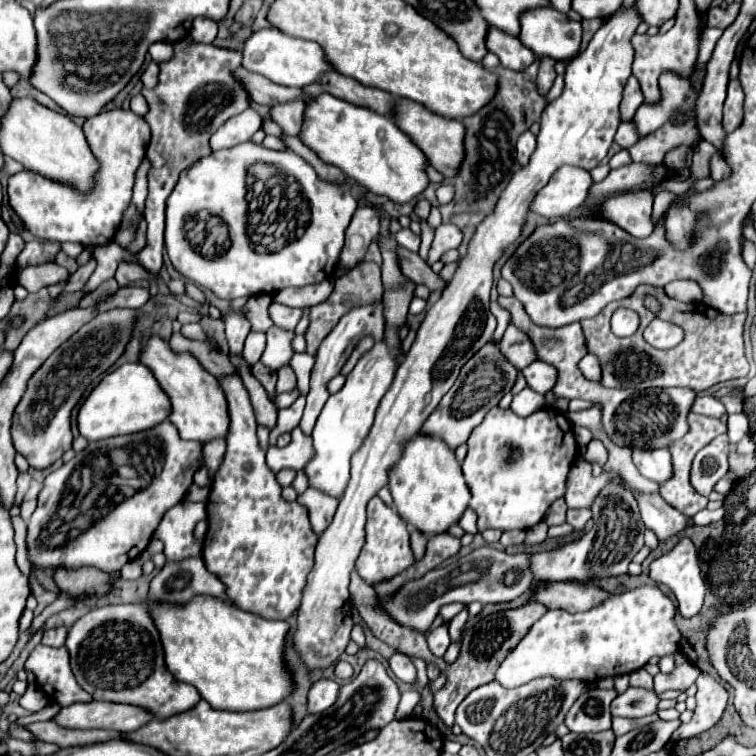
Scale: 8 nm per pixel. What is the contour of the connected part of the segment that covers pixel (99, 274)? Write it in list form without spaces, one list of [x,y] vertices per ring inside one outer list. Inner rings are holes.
[[[115,241],[109,245],[103,245],[103,247],[95,247],[93,257],[97,261],[97,269],[93,271],[91,279],[85,285],[87,293],[93,293],[99,287],[99,283],[111,279],[115,275],[119,261],[131,261],[128,250],[119,246]]]

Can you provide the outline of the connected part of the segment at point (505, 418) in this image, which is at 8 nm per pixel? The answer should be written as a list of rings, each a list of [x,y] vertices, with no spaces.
[[[493,407],[485,415],[483,423],[477,425],[477,429],[473,429],[467,441],[467,447],[469,451],[463,461],[463,477],[471,491],[469,507],[479,515],[477,519],[479,531],[485,531],[485,529],[527,531],[533,525],[537,525],[543,519],[545,511],[551,507],[551,503],[565,497],[567,475],[577,457],[577,441],[575,441],[571,423],[567,421],[565,415],[557,413],[551,407],[539,409],[531,413],[529,417],[517,417],[511,409]]]

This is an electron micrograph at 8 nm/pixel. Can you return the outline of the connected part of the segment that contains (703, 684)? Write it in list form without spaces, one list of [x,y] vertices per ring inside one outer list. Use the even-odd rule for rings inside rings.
[[[701,673],[695,683],[697,683],[697,707],[695,707],[693,719],[687,724],[681,725],[673,733],[670,744],[691,739],[703,731],[711,729],[723,715],[723,709],[727,705],[727,691],[723,689],[723,685],[719,685],[707,673]]]

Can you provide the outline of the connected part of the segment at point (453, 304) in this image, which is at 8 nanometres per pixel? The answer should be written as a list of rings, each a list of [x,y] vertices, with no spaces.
[[[635,5],[627,11],[613,13],[607,23],[595,33],[583,53],[571,59],[565,71],[565,89],[559,99],[549,103],[541,115],[541,131],[537,135],[537,149],[529,163],[521,167],[501,193],[495,209],[475,229],[469,241],[467,255],[459,259],[457,271],[443,289],[441,299],[427,311],[417,329],[417,337],[405,353],[395,379],[381,399],[375,423],[363,441],[361,449],[351,461],[351,479],[333,515],[333,521],[319,535],[315,547],[315,565],[307,575],[303,599],[297,609],[297,629],[293,633],[293,647],[301,663],[313,669],[331,667],[345,651],[351,639],[351,607],[349,607],[349,573],[355,567],[361,541],[365,537],[365,507],[381,487],[389,483],[389,471],[401,459],[407,441],[417,437],[425,419],[435,411],[447,389],[453,387],[461,367],[491,339],[495,331],[495,317],[489,311],[489,293],[493,287],[493,267],[503,257],[505,249],[521,235],[529,215],[529,207],[541,187],[561,165],[575,165],[591,171],[607,155],[615,131],[619,127],[621,93],[631,77],[633,47],[631,37],[641,23]]]

